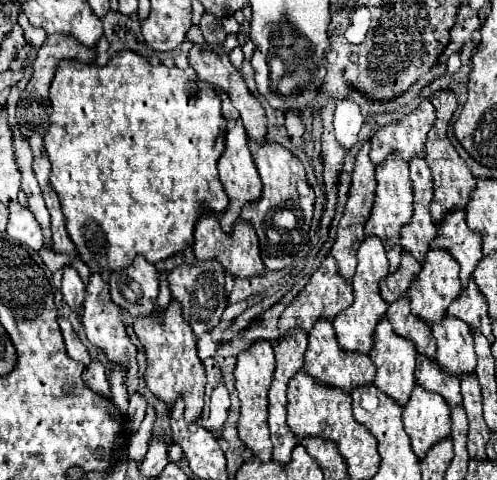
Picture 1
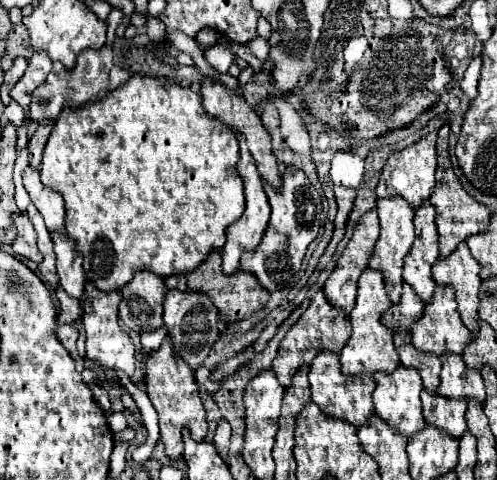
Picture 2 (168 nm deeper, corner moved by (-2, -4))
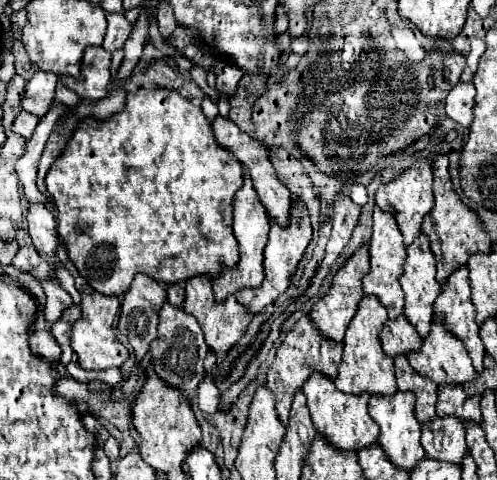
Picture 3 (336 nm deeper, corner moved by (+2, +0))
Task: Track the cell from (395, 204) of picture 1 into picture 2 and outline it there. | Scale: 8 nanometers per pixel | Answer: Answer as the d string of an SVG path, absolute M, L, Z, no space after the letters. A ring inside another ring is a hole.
M400 197L392 199L378 199L378 217L380 217L380 239L376 243L374 255L368 261L370 269L378 269L384 275L386 293L392 303L398 303L402 295L402 263L406 253L410 251L410 243L414 241L414 211L408 205L408 201Z

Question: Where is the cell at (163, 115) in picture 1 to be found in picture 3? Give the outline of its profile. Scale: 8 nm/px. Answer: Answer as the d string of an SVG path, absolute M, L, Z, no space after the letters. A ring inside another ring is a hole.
M140 87L136 93L128 93L124 109L110 115L108 119L102 119L102 121L96 117L82 119L78 127L74 129L72 137L68 139L64 151L56 157L56 161L52 163L46 175L46 189L52 195L58 209L58 231L62 231L62 237L66 239L68 257L72 259L78 273L88 281L92 289L96 289L102 295L116 295L116 297L130 287L138 271L146 273L148 277L160 283L180 283L200 273L214 277L224 267L234 267L238 263L238 243L232 235L232 207L234 207L234 195L240 187L242 187L242 165L230 151L226 151L224 147L218 147L218 141L212 135L210 121L204 117L202 109L194 105L190 99L182 97L178 91L162 89L162 87L156 87L156 89ZM158 195L162 195L160 207L156 203Z

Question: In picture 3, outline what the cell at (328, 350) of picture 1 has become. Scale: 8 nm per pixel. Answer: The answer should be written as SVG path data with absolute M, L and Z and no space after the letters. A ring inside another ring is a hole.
M314 371L308 381L304 383L302 391L306 393L308 399L308 409L312 415L312 423L314 427L326 435L326 439L330 437L332 445L336 445L338 449L350 449L350 451L358 451L370 443L376 441L380 429L376 425L376 421L368 415L368 393L358 393L358 395L350 395L350 393L342 393L336 389L334 379Z

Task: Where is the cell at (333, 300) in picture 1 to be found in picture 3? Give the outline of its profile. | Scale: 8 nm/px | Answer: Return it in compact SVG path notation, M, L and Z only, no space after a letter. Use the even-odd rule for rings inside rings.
M304 315L300 321L296 321L292 331L286 333L286 337L280 343L280 347L276 349L276 357L268 369L268 387L276 395L276 411L284 425L286 425L286 417L290 413L290 403L292 403L294 391L298 391L302 387L302 383L312 375L312 371L324 371L324 375L330 375L334 379L338 373L342 349L344 349L342 341L332 341L328 337L322 337L320 329L314 323L310 323L310 315Z

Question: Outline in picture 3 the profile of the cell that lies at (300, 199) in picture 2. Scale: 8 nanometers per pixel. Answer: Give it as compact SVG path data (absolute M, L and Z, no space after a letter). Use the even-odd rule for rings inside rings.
M292 197L292 207L290 207L290 217L288 217L288 225L278 225L278 223L270 223L270 237L268 237L268 245L264 249L264 281L260 287L246 287L246 289L240 289L236 299L240 303L244 303L252 313L258 313L262 311L268 303L276 301L276 297L280 293L284 293L290 285L290 279L296 271L296 265L298 261L302 259L308 243L310 243L310 237L312 237L312 225L310 225L310 213L306 209L306 203L300 201L298 197Z

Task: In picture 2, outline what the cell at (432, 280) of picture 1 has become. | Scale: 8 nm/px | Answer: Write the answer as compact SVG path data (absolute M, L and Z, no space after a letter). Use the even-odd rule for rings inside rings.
M436 287L432 303L426 305L422 319L418 319L412 327L412 343L418 351L422 353L434 353L438 357L446 355L446 353L454 353L454 355L462 355L464 347L472 341L470 331L464 327L458 311L456 311L456 303L454 303L454 289L452 287Z

